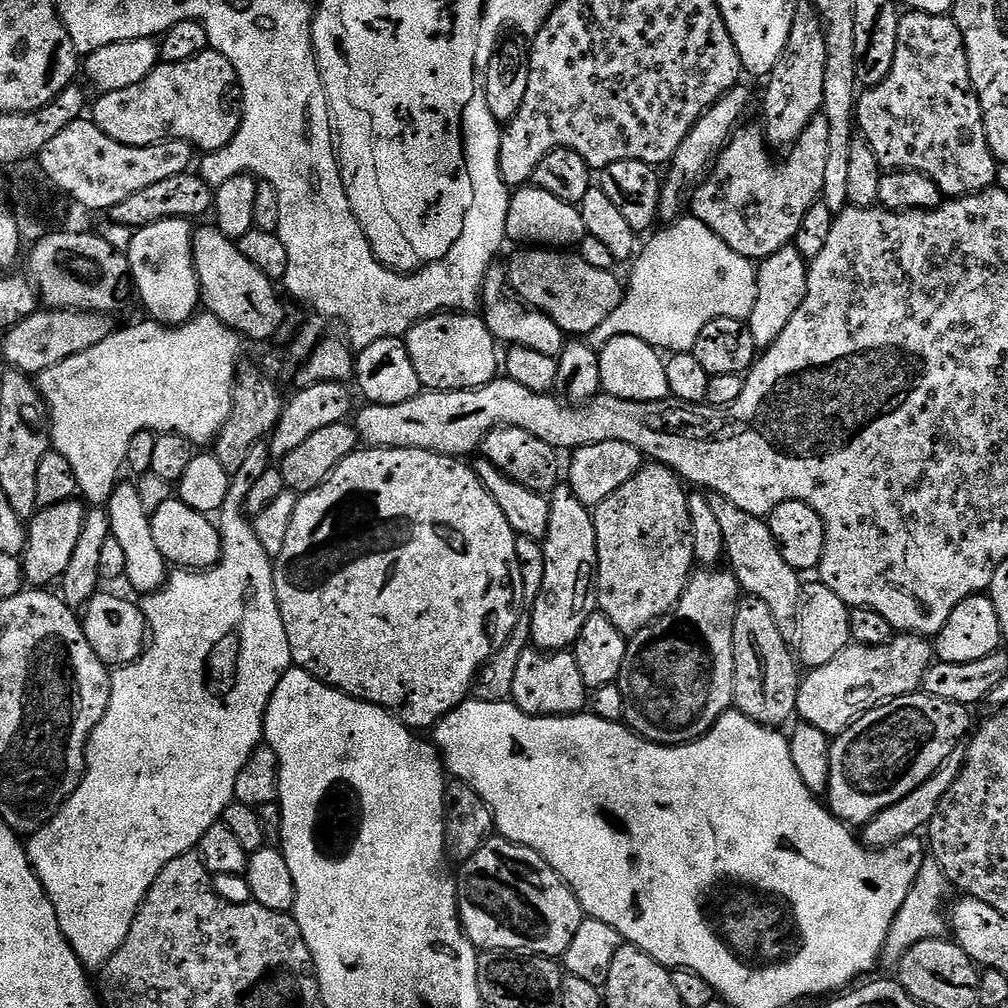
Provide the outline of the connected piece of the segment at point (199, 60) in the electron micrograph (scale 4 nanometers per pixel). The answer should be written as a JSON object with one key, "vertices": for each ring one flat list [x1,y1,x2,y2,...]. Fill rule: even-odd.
{"vertices":[[211,50,198,54,186,62,173,64,161,62,150,75,142,78,142,82,126,86,126,90,105,92,97,97,90,108,92,123,98,125,102,134,114,138,114,142,122,142,135,148,174,139,185,140,193,149,200,151,201,148,201,153,207,154,225,148,240,128,242,111,240,79,231,62,222,54]]}

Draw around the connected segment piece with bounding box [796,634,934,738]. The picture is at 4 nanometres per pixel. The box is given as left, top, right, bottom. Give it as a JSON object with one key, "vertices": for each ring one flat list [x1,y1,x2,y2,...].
{"vertices":[[896,634,882,646,847,644,834,662,811,669,801,679,796,703,799,719,835,738,864,712,888,700,921,691,924,675,932,663,934,648,923,636]]}

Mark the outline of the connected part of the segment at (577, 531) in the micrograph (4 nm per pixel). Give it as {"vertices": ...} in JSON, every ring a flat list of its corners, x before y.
{"vertices":[[557,486,550,494,550,524,542,541,546,558,546,574,542,590,530,605,532,612,532,640,541,652,563,652,576,643,586,618,597,611,596,602,596,531,589,505,578,502,571,488]]}

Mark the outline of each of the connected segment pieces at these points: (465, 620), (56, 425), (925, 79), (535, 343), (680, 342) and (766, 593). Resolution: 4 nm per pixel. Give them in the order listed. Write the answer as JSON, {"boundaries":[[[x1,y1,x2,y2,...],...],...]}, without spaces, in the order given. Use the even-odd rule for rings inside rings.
{"boundaries":[[[368,446,363,450,347,456,322,482,322,486,318,486,318,490,310,490,297,499,300,501,288,520,280,553,274,556,274,590,278,610,282,614,282,626,286,626,286,638,290,638,290,654,295,667,306,669,314,678,339,692,388,709,407,728,432,730,442,717,469,699,476,672,493,652,511,641,508,639,520,620,520,611,525,611,522,570,516,553,517,535,510,522,506,522,506,514,498,510,498,502,494,502,486,486,482,486,475,467,468,465,467,468,463,459,413,448]],[[207,310,197,311,196,315,185,320,183,324,171,326,158,324,151,318,144,318,141,324,132,324,129,328,117,327,105,340,98,342,98,346,90,346,90,350,86,350,82,354,74,354,74,358,66,358,66,362,58,362,50,370,40,373,38,387,46,405,46,419,50,425,51,447,58,454,62,454,62,458,66,458,66,462,70,462,70,466,74,466,74,478,76,479,79,495,89,505,107,505,108,499,112,496,112,489,116,487,121,479,120,468,122,472,122,469,125,467,126,450,129,448,130,438,134,438,134,434,139,432,154,432,157,434,173,432,189,440,193,446,200,446,200,444,211,445,215,441,221,426,228,421,229,415,232,412,231,392,238,375,236,363,240,360,240,343,242,343,241,337,233,332,232,329,226,327,217,316,210,314]],[[908,10,901,15,894,66,878,86,859,93,855,127,874,152,881,169,926,174,938,186,941,197,978,194,998,180,998,161,992,155,984,133,984,119,970,78,970,66,962,30,951,15,926,14]],[[493,266,488,270,482,289,482,315,490,334,504,346,517,346,538,350,538,354,559,357,566,343,566,333,557,326,545,312,537,312,529,308,523,300,510,291,505,269]],[[690,214,662,228,645,248,643,245,639,249,628,280,626,276,620,305,602,326,588,333,589,348,599,350,614,338,633,336,668,354,691,352,698,342,698,334,702,334,702,326,723,316,747,321,754,310,756,268,753,261,730,250,710,226,698,222]],[[709,493,707,497,710,510,721,527,727,565,730,564,729,569,738,581,741,591,745,595,762,599,778,620,783,619,783,614,795,613,800,604,802,578,799,572,782,558,767,521,747,514,744,510,738,510,721,495]]]}

